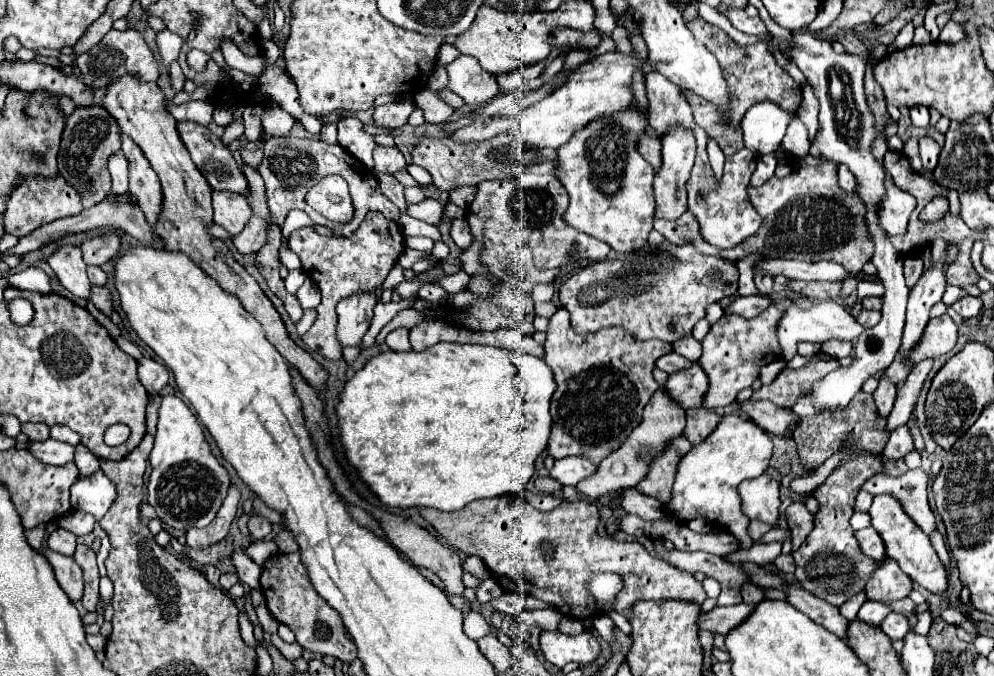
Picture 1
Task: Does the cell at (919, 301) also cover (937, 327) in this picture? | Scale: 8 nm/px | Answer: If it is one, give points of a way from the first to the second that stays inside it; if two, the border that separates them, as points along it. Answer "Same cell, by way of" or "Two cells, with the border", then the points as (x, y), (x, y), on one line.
Two cells, with the border (909, 362), (911, 353), (915, 351), (917, 345), (919, 345), (920, 340), (922, 339), (922, 336), (924, 335), (924, 330), (928, 325), (929, 319)

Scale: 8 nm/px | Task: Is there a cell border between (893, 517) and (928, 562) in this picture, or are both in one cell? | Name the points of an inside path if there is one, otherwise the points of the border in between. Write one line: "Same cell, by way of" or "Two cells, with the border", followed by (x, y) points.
Same cell, by way of (906, 543)

